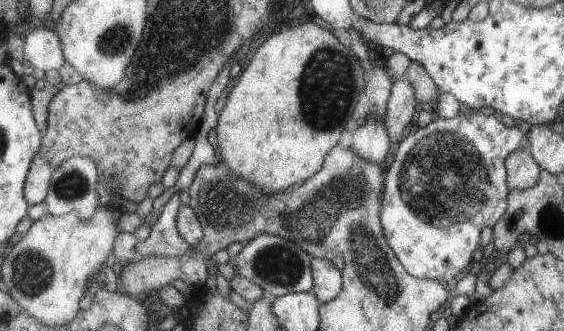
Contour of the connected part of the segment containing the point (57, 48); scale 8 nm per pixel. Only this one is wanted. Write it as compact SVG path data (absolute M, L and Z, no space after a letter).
M42 26L36 27L32 31L28 31L24 40L24 59L29 62L35 69L41 69L44 72L47 70L59 70L63 66L63 62L68 62L64 56L64 45L60 35L55 30L55 27Z

